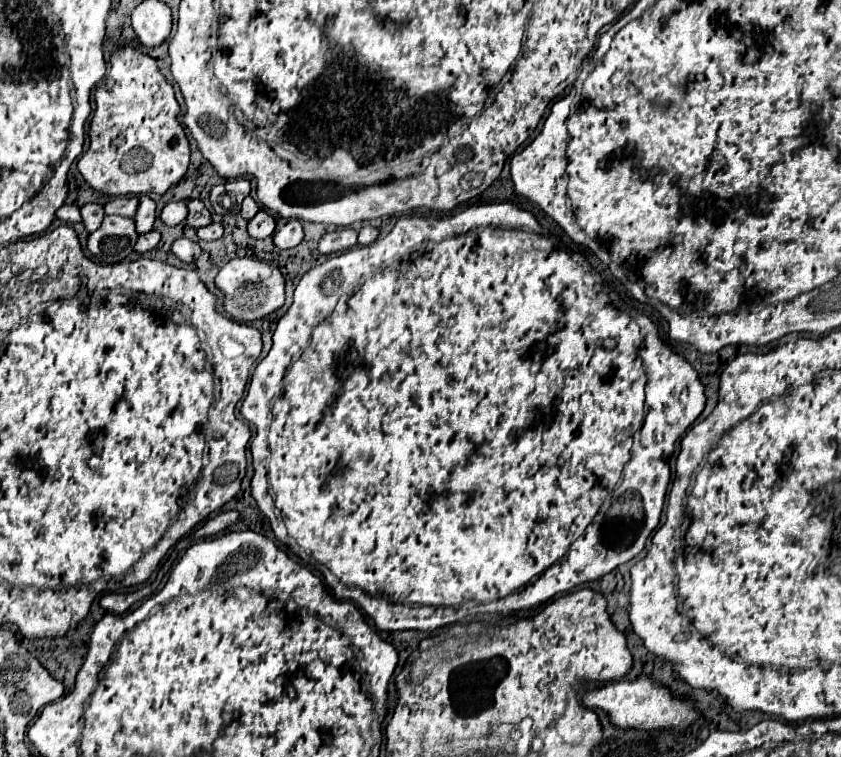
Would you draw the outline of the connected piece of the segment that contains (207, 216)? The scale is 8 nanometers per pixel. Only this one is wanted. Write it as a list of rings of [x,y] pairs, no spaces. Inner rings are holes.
[[[193,199],[193,201],[187,201],[187,207],[189,207],[189,215],[185,219],[185,223],[193,229],[199,229],[199,227],[205,227],[207,223],[211,223],[211,213],[209,209],[205,207],[203,201],[199,199]]]

